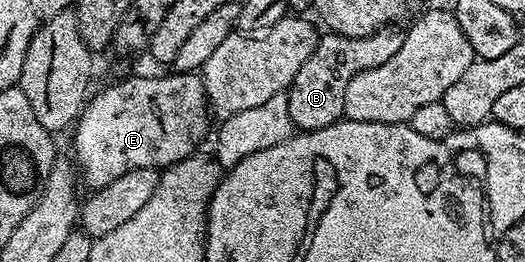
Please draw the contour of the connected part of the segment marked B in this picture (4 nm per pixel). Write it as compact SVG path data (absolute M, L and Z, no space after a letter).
M399 25L381 26L375 34L367 34L361 38L351 38L331 32L325 33L317 41L314 52L302 68L298 68L298 76L294 76L286 93L290 104L290 120L297 131L317 130L344 118L346 104L346 88L350 80L358 76L358 72L366 72L370 68L378 68L378 64L386 64L398 48L402 48L405 31Z

